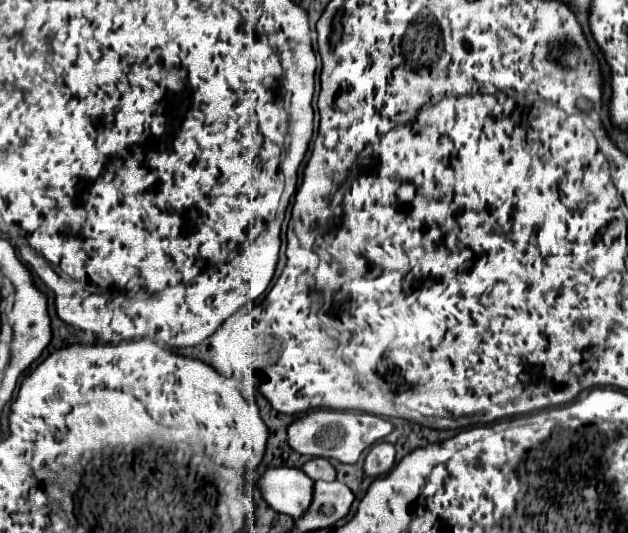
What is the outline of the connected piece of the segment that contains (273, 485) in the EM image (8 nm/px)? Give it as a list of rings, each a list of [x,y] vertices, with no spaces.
[[[269,467],[257,481],[267,505],[279,513],[301,517],[311,505],[313,481],[295,467]]]

